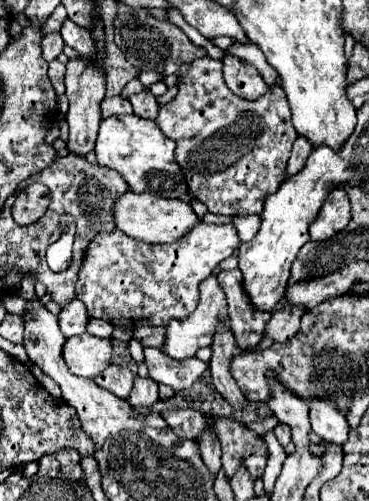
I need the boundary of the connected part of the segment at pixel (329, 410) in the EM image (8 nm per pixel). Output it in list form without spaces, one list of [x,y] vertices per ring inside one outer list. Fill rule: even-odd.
[[[316,400],[310,406],[310,424],[312,430],[324,438],[330,440],[334,444],[344,444],[348,440],[348,422],[346,416],[342,412],[336,412],[334,404],[326,404],[324,400]]]

